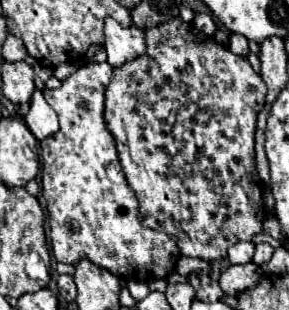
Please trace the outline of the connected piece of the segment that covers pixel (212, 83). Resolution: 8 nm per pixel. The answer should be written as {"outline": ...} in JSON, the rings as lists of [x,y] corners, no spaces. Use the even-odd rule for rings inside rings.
{"outline":[[[173,18],[171,22],[165,22],[163,26],[155,26],[151,30],[145,30],[147,38],[147,52],[143,58],[137,58],[135,62],[127,62],[127,66],[119,66],[119,70],[113,70],[111,84],[105,92],[105,120],[107,128],[111,130],[115,142],[117,142],[117,152],[119,152],[119,162],[123,166],[123,172],[127,176],[129,186],[135,190],[135,196],[139,200],[139,214],[143,218],[143,224],[165,232],[167,236],[173,238],[173,242],[179,246],[181,254],[187,258],[203,258],[203,260],[223,260],[227,256],[227,248],[241,242],[241,240],[251,240],[255,234],[261,232],[263,218],[267,214],[265,204],[263,204],[263,192],[261,192],[261,180],[255,170],[255,126],[257,126],[257,114],[265,104],[265,82],[261,76],[257,76],[249,64],[247,58],[233,54],[227,46],[215,44],[213,38],[207,38],[205,34],[199,34],[195,26],[183,22],[181,18]]]}

